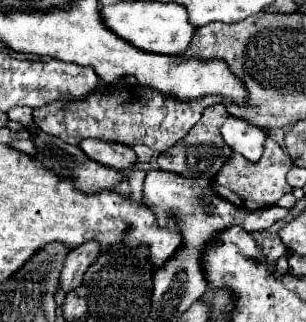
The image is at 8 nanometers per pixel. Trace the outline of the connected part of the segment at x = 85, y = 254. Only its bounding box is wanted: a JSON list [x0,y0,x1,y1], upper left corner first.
[59,240,99,292]

